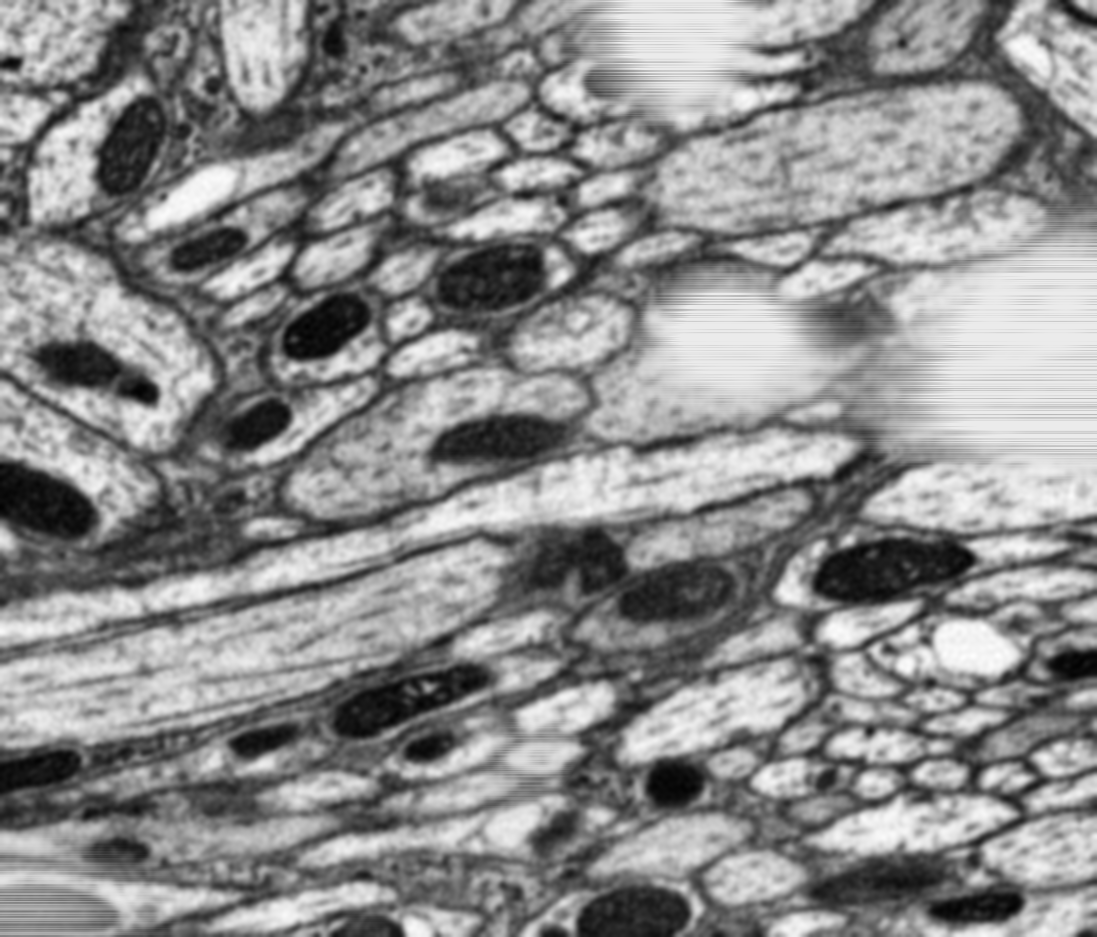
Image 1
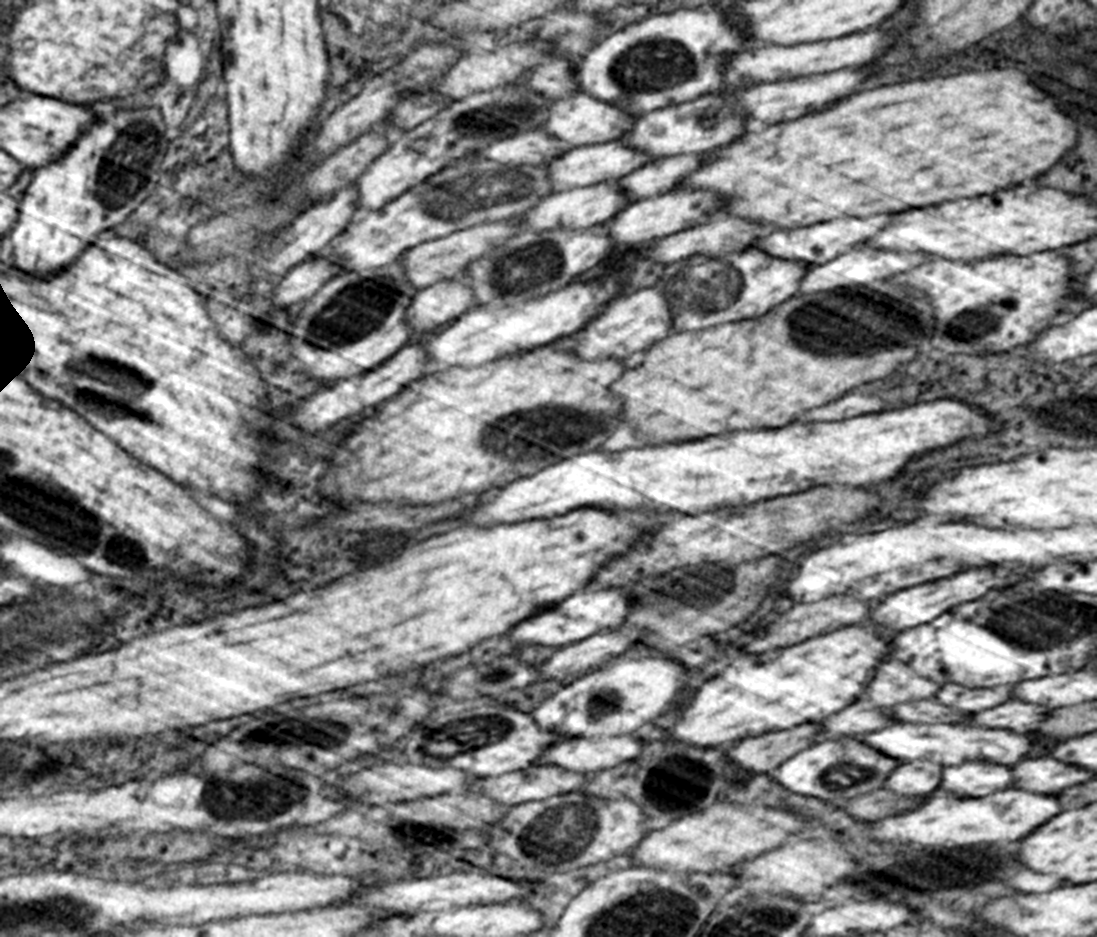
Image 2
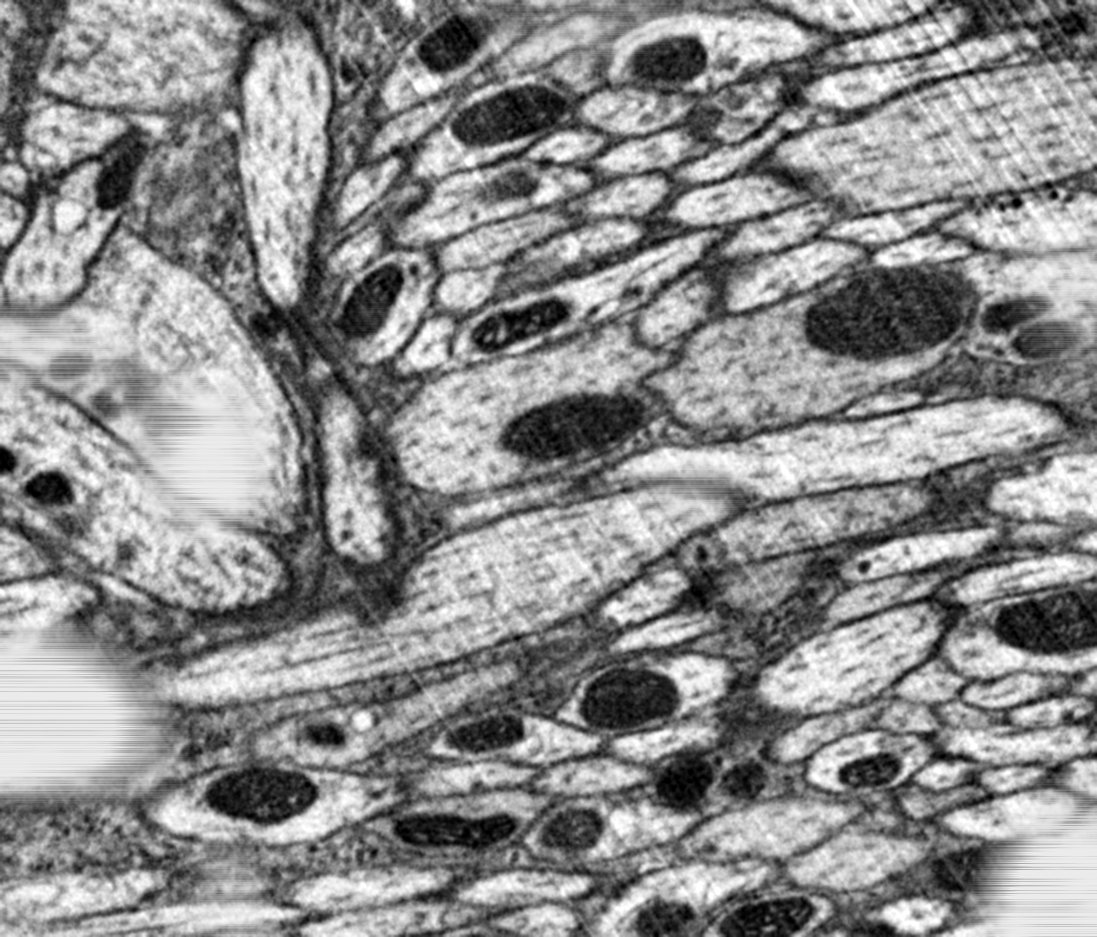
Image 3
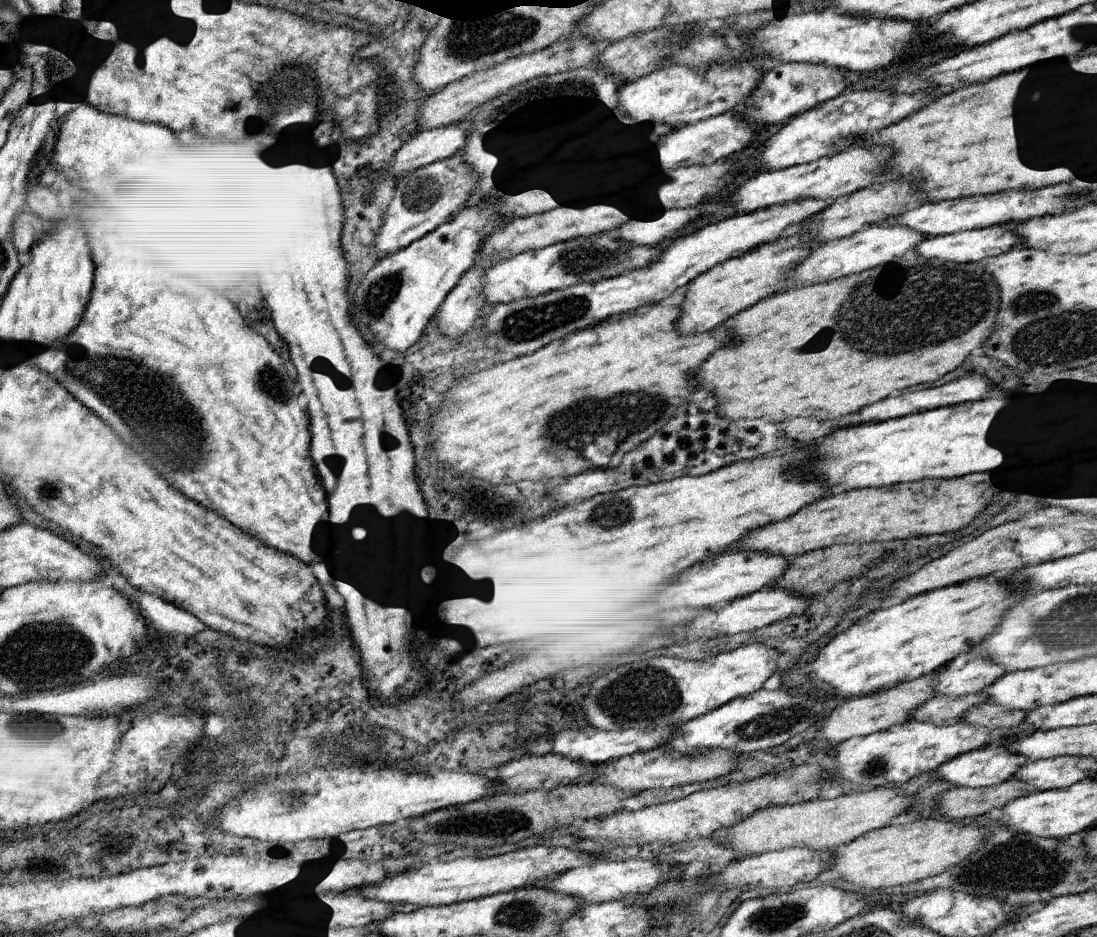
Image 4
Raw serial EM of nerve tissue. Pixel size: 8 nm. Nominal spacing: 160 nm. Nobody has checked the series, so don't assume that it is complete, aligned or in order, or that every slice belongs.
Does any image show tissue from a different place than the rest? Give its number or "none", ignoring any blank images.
none

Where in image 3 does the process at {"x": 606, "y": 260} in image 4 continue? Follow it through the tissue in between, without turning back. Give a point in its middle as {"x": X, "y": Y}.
{"x": 463, "y": 292}

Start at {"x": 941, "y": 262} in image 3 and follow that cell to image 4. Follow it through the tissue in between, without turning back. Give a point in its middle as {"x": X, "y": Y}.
{"x": 969, "y": 247}

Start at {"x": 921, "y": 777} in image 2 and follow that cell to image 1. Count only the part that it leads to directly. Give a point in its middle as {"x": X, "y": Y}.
{"x": 873, "y": 784}

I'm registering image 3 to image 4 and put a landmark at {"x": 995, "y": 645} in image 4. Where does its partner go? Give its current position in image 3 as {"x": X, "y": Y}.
{"x": 995, "y": 645}

